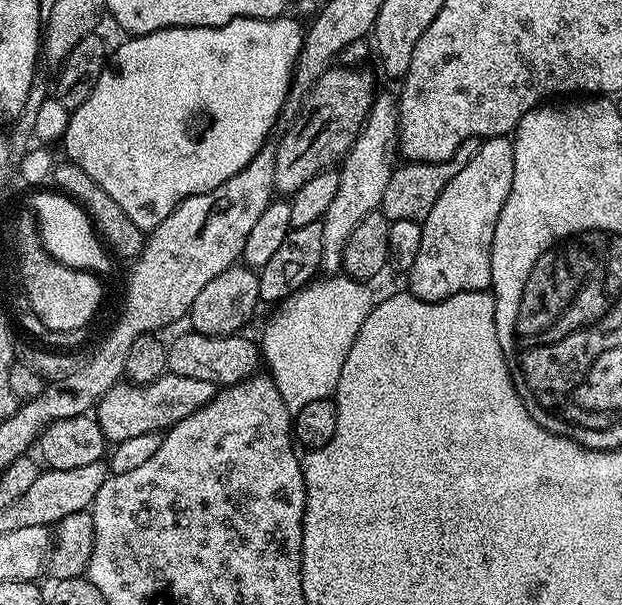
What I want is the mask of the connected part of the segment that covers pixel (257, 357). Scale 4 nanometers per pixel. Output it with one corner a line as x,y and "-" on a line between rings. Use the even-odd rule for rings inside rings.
188,331
181,333
166,348
168,372
183,375
187,379
203,379
203,383
211,383
218,387
234,385
252,377
262,368
263,358
256,340
248,341
245,335
232,337
209,337
205,333

